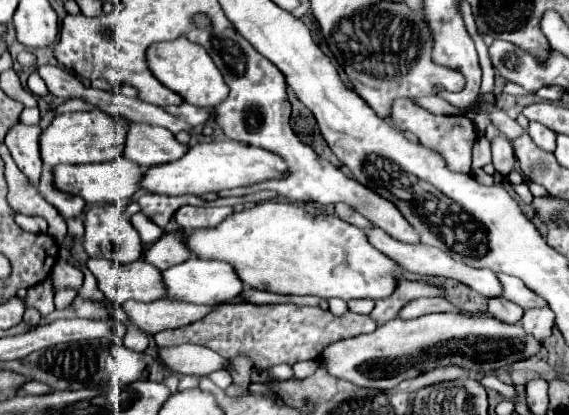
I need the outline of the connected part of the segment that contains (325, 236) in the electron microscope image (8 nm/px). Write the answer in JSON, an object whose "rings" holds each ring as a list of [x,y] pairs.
{"rings":[[[264,201],[252,209],[234,213],[218,227],[186,231],[186,245],[192,255],[198,255],[200,259],[218,259],[234,265],[236,273],[246,285],[282,295],[318,295],[326,299],[356,297],[378,301],[392,295],[398,281],[402,279],[398,263],[372,247],[364,229],[358,229],[336,215],[312,215],[288,201]]]}

